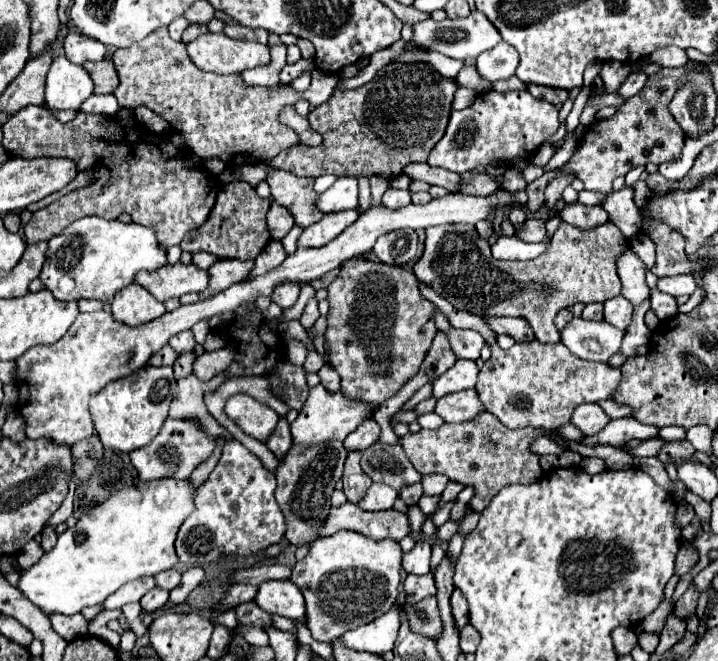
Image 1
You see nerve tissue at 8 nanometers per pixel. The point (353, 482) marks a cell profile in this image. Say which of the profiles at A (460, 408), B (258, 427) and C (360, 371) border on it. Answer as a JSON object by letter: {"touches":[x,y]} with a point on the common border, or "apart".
{"A":"apart","B":"apart","C":"apart"}

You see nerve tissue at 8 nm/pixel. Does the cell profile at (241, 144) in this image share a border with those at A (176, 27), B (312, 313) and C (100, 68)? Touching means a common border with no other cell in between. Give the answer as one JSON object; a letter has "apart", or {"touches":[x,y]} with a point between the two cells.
{"A":{"touches":[171,37]},"B":"apart","C":{"touches":[117,74]}}

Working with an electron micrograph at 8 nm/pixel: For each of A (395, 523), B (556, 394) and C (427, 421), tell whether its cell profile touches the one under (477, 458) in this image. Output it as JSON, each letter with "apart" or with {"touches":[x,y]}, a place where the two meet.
{"A":"apart","B":{"touches":[516,428]},"C":{"touches":[434,429]}}

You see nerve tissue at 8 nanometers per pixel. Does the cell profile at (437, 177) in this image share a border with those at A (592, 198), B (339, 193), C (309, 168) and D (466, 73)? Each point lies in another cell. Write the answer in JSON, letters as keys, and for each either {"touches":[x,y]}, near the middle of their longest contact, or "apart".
{"A":"apart","B":"apart","C":{"touches":[412,162]},"D":"apart"}

